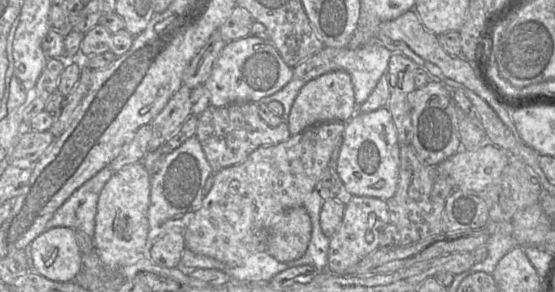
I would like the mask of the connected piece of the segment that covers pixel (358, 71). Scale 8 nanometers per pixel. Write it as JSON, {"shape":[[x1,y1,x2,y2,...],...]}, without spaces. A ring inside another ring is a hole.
{"shape":[[379,41,357,48,343,48,322,64,325,73,342,70,350,75,357,108,371,94,381,76,388,70,392,51]]}

